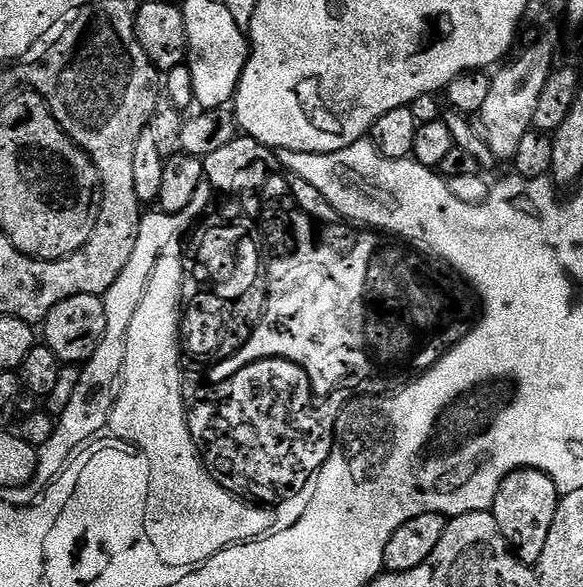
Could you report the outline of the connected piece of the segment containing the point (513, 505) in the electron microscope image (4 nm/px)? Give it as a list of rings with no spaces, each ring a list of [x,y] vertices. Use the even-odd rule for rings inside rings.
[[[539,469],[513,470],[503,478],[495,492],[493,512],[497,527],[501,535],[505,535],[515,556],[528,567],[538,566],[541,551],[545,551],[545,539],[549,535],[549,527],[553,527],[553,515],[557,515],[560,496],[559,488]]]

